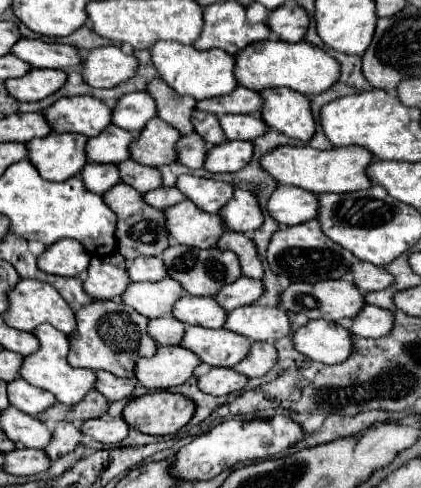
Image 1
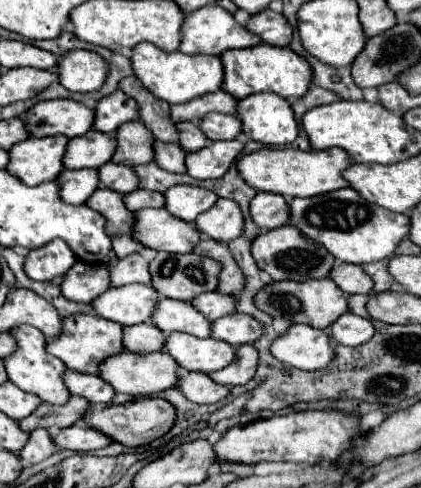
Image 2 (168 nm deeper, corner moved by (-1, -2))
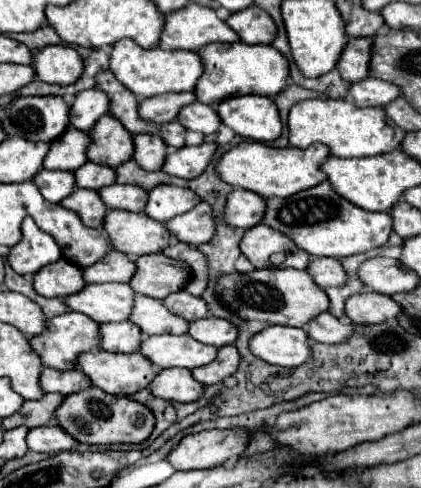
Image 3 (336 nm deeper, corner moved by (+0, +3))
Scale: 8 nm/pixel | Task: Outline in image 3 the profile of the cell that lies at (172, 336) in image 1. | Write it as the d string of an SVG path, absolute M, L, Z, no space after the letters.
M130 320L100 324L102 350L108 352L138 352L142 344L142 332Z

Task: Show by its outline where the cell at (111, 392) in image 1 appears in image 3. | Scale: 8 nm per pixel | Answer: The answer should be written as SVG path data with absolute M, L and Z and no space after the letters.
M44 368L42 376L40 376L40 384L44 392L62 392L62 394L72 394L72 392L80 392L92 386L90 378L80 372L80 370L66 370L66 372L58 372L54 368Z

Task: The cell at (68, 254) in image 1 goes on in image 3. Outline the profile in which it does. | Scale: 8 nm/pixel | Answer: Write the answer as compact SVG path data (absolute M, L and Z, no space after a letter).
M26 218L22 224L22 240L12 246L8 264L18 274L36 274L38 268L62 258L60 246L52 236L42 232L34 220Z

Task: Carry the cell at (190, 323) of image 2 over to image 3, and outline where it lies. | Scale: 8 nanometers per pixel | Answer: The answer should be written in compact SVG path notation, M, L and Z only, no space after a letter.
M136 296L134 312L130 314L130 322L142 328L146 336L152 334L186 334L188 332L188 320L182 316L174 316L166 310L162 300L154 300L150 296Z

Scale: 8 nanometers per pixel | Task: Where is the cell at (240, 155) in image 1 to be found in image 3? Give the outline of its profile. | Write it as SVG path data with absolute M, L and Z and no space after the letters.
M204 142L200 146L184 146L166 156L164 172L180 178L198 178L216 154L216 142Z

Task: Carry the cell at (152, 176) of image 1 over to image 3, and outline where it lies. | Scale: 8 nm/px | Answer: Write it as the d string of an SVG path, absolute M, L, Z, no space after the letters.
M86 162L82 168L78 168L76 180L78 180L78 188L92 188L92 190L100 190L104 186L112 186L116 184L116 174L114 168L110 166L102 166L102 164L94 164L94 162Z

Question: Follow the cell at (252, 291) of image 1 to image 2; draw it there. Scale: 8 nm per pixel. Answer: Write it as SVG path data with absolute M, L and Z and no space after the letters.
M217 291L201 293L199 297L193 297L191 305L195 305L195 309L199 309L199 313L203 313L209 321L215 321L215 319L235 311L233 295L223 295Z

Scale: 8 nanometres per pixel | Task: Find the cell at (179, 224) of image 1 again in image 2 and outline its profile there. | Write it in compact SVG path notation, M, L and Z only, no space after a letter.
M143 209L133 213L133 237L155 251L189 253L199 243L193 223L169 215L165 209Z

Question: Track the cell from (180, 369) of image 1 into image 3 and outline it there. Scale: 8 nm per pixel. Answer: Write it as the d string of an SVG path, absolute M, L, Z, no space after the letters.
M94 350L94 352L86 352L82 356L78 356L78 368L82 368L82 372L92 380L94 386L102 388L108 394L124 394L124 396L132 396L134 392L148 388L148 384L156 378L156 374L160 372L158 366L154 366L150 360L146 360L146 356L142 356L140 352L134 354L120 354L120 352L106 352L106 350Z

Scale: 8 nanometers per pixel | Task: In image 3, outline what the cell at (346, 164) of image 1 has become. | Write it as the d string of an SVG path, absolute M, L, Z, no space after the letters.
M242 142L220 158L216 170L220 178L232 186L252 190L264 198L272 198L272 196L284 198L324 182L326 174L322 172L320 166L328 156L330 156L330 148L326 144L312 144L310 148L302 150L294 146L272 148L260 142Z

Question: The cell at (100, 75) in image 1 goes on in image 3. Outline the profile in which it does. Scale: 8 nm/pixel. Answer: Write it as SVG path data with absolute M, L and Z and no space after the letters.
M46 46L34 54L36 76L50 84L74 84L84 70L82 56L72 46Z

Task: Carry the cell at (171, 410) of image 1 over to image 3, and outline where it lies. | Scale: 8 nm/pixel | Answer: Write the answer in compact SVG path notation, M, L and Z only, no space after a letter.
M90 386L82 392L66 396L66 400L60 404L54 416L54 422L84 444L140 444L152 434L156 418L148 406L132 400L130 396L112 396L96 386Z

